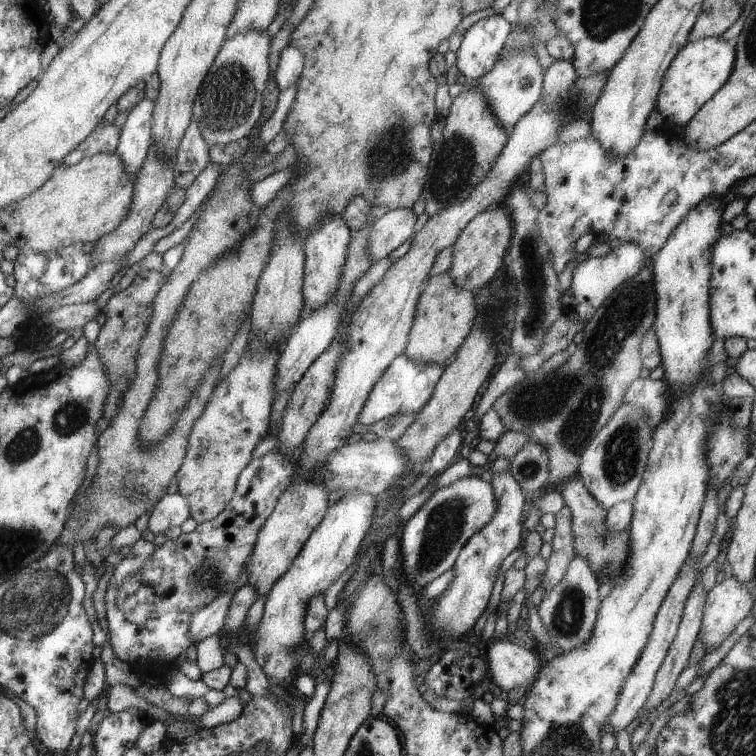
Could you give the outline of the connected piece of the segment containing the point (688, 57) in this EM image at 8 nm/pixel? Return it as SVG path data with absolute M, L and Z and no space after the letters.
M721 36L700 38L694 42L688 41L676 60L665 73L664 84L657 98L657 110L662 120L673 124L686 126L698 110L716 94L733 74L736 64L736 46L734 42L726 42Z

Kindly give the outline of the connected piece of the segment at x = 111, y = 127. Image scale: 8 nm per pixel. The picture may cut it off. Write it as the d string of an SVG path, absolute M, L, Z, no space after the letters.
M104 122L94 129L94 132L86 137L63 163L65 165L78 164L83 158L94 156L95 154L114 154L120 144L122 130L114 122Z

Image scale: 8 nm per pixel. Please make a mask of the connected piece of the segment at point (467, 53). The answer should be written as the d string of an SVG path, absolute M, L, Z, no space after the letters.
M491 15L472 24L463 32L464 39L456 53L455 65L469 81L488 74L508 42L513 28L502 15Z

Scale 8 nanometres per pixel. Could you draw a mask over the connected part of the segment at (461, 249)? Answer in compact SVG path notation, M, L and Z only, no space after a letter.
M506 208L483 210L466 225L464 232L460 233L456 242L451 246L453 264L448 274L453 275L458 288L477 292L486 287L486 284L494 278L494 274L502 268L502 262L505 262L504 254L509 250L508 244L512 244L513 232L512 220Z

